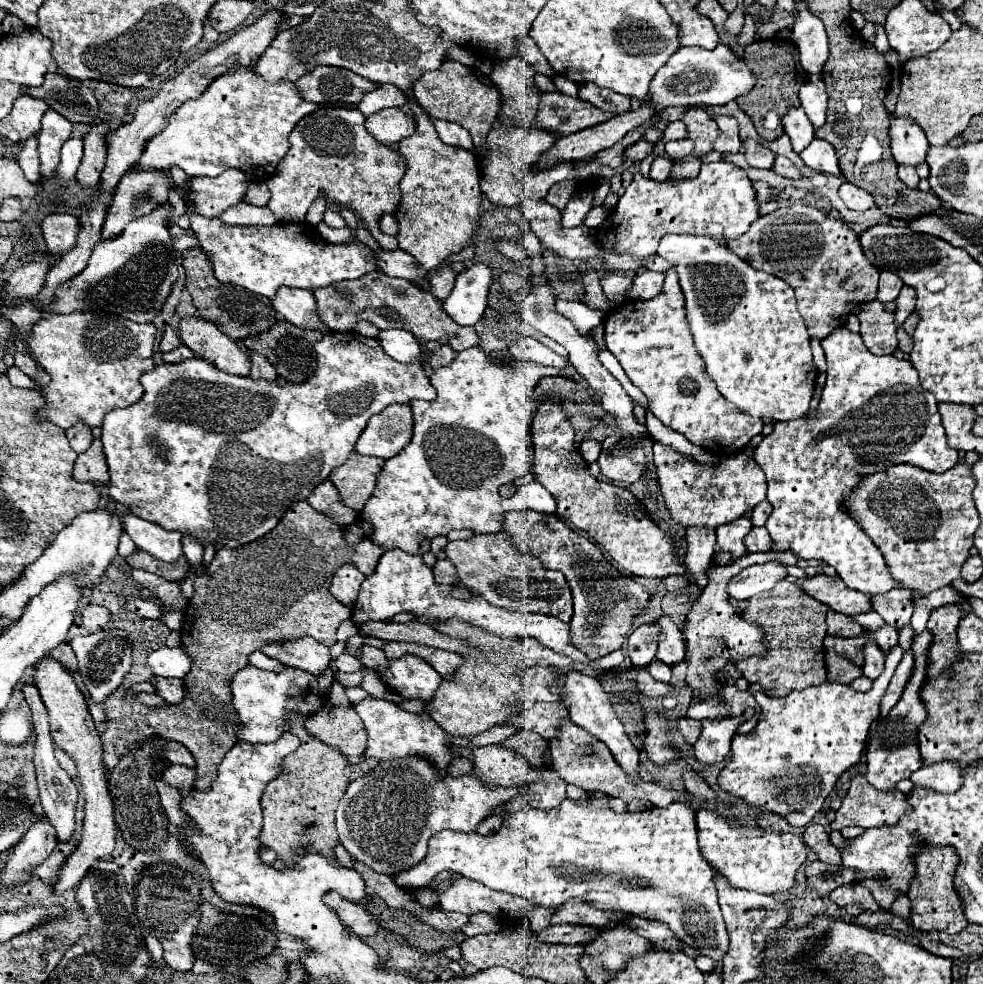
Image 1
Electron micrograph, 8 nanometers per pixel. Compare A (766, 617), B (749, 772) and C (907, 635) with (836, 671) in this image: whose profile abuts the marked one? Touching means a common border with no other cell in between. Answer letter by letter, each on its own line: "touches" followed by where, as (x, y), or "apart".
A: touches (825, 666)
B: touches (838, 682)
C: apart

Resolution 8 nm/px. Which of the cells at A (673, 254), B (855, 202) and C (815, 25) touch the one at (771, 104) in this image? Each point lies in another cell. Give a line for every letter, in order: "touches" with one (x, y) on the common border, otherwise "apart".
A: apart
B: apart
C: touches (798, 56)

